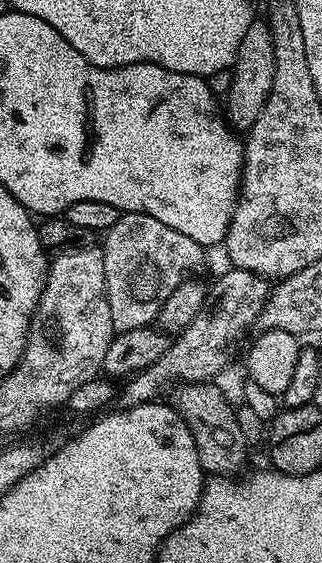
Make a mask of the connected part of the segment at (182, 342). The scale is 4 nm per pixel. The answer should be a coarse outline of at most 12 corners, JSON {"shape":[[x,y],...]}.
{"shape":[[227,268],[196,318],[116,397],[155,402],[168,387],[209,382],[230,343],[254,325],[269,282]]}

